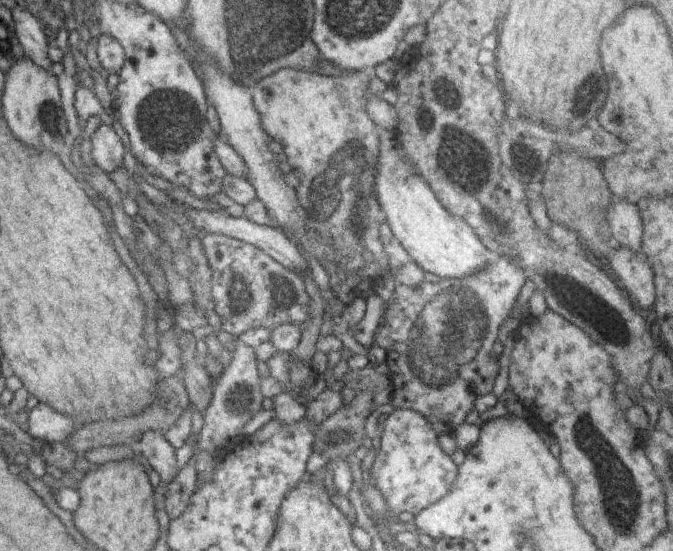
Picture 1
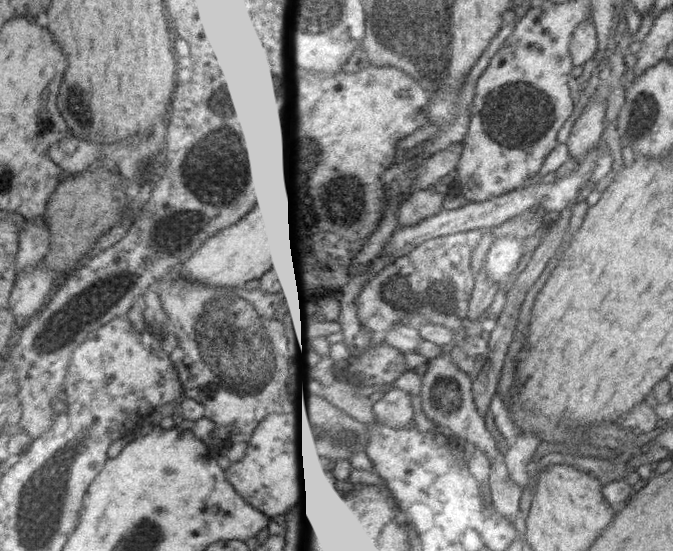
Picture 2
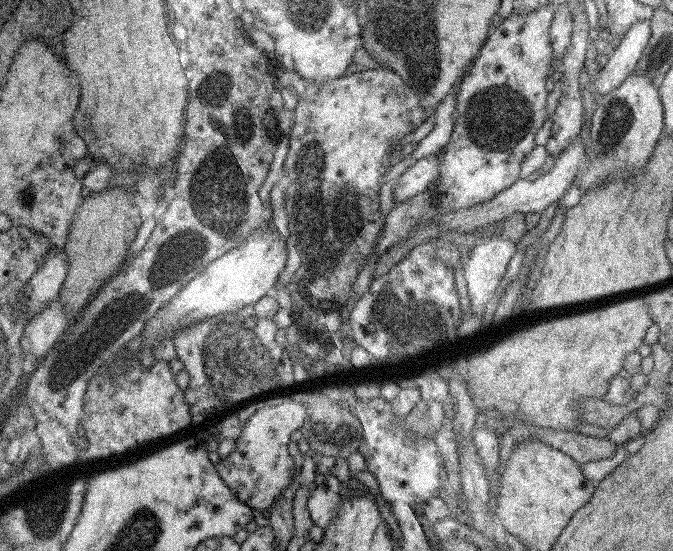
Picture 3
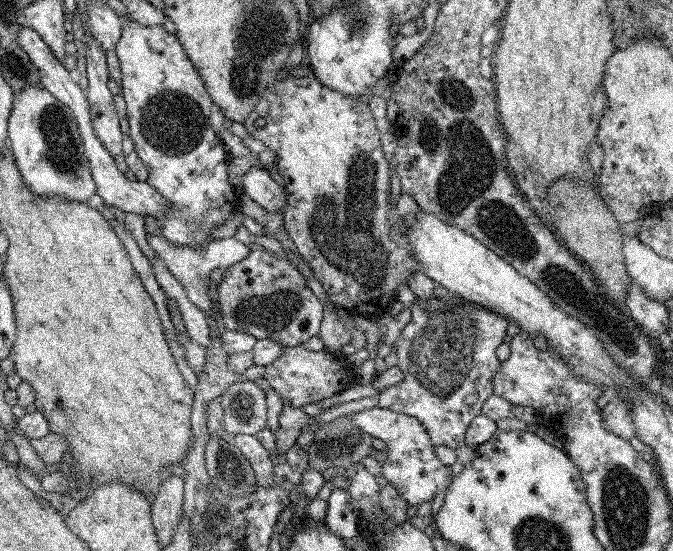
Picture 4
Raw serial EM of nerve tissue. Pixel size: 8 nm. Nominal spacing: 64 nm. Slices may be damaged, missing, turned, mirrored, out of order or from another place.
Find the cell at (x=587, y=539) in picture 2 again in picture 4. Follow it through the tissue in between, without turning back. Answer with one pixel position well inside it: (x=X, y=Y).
(x=114, y=521)

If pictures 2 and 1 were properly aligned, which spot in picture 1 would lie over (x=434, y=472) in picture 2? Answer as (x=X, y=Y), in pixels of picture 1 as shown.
(x=252, y=480)

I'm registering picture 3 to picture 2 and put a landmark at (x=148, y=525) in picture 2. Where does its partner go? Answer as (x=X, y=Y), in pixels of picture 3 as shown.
(x=149, y=514)

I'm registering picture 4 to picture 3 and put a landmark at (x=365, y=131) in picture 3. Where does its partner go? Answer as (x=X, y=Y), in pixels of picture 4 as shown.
(x=303, y=134)

